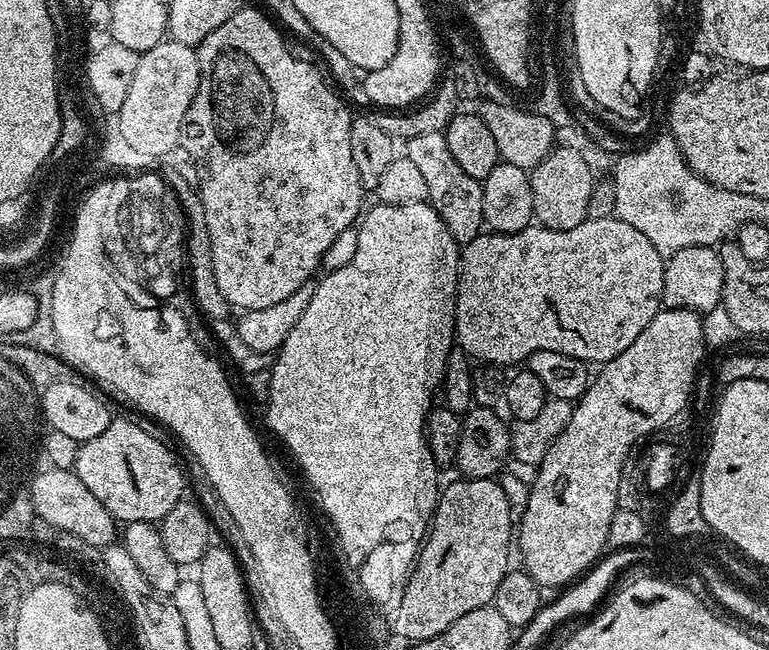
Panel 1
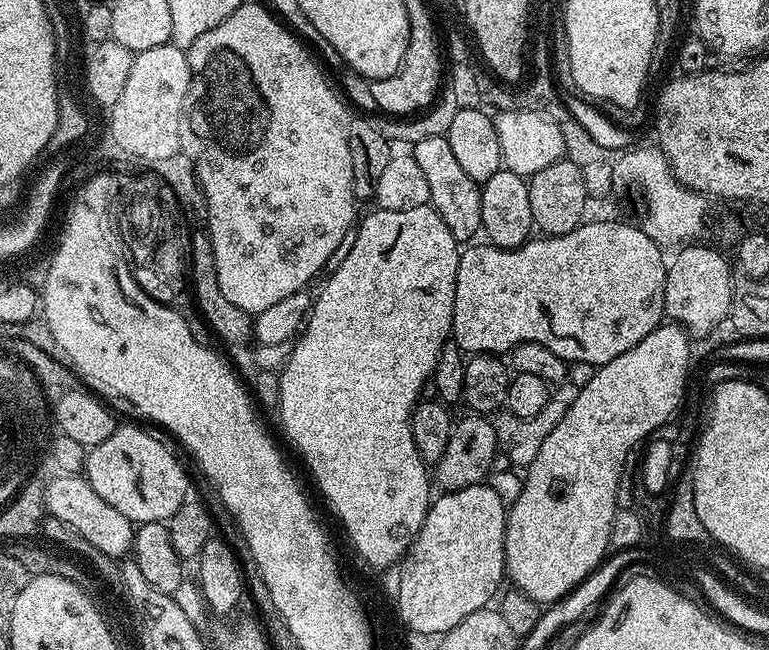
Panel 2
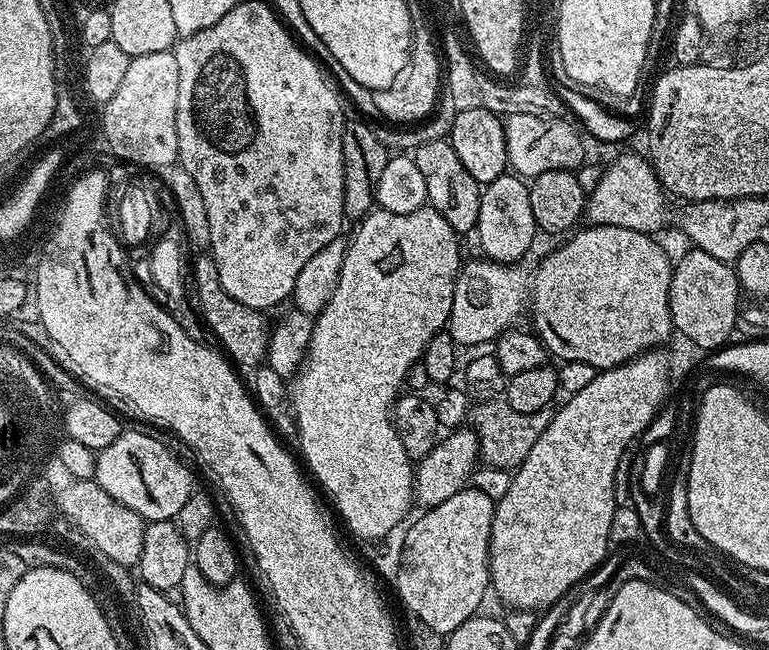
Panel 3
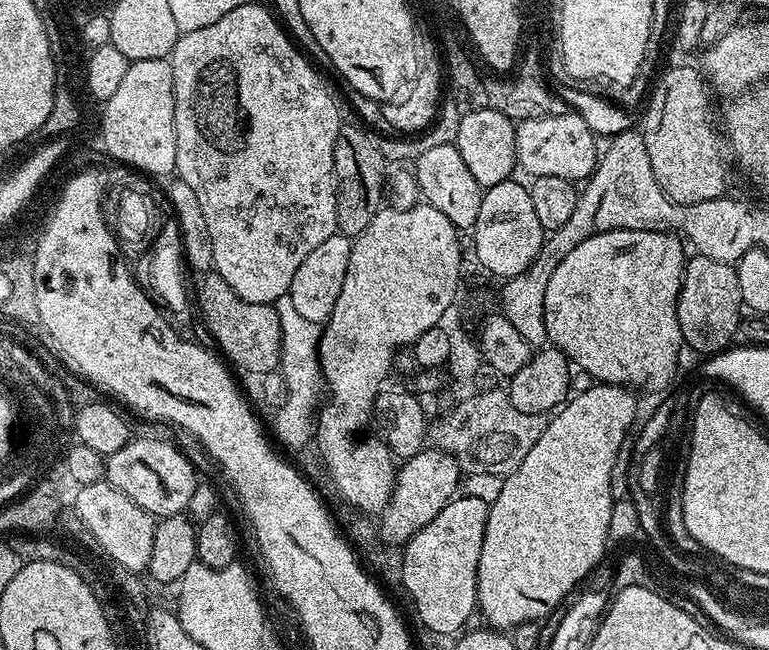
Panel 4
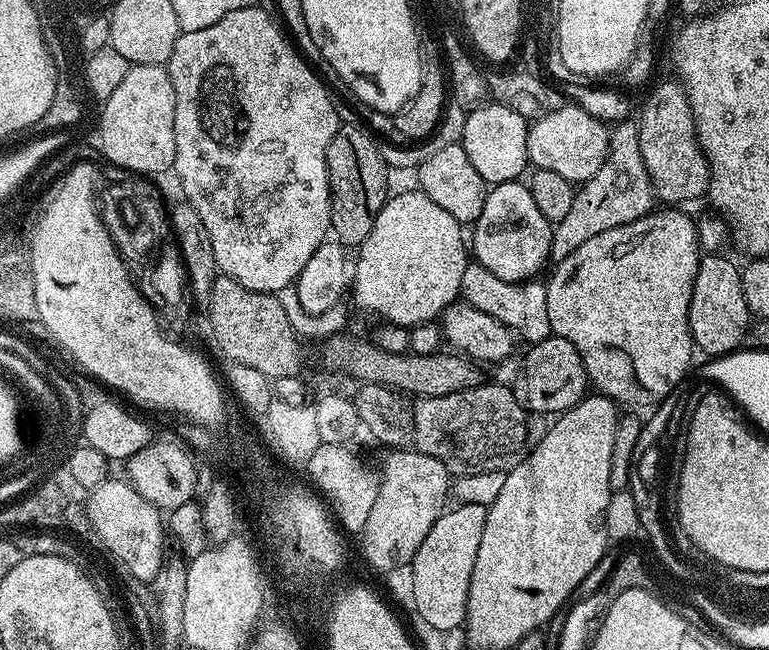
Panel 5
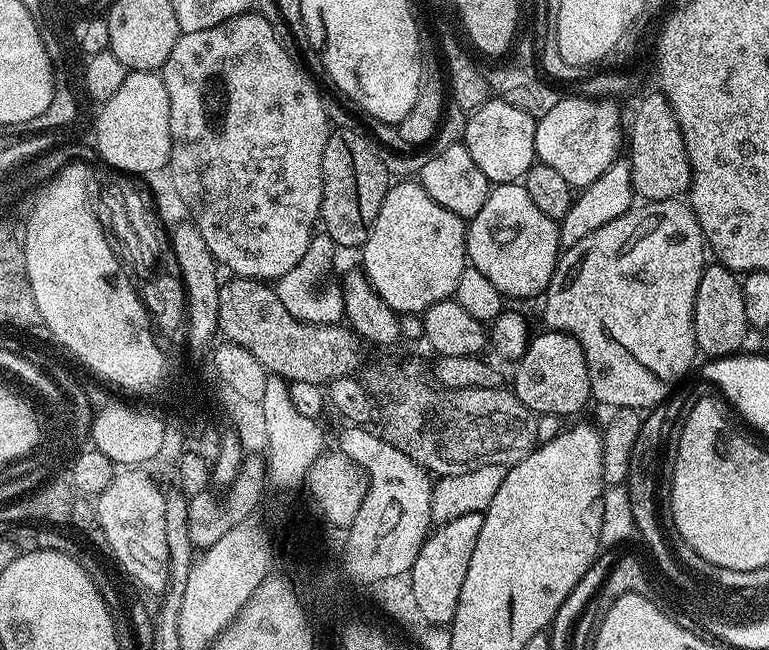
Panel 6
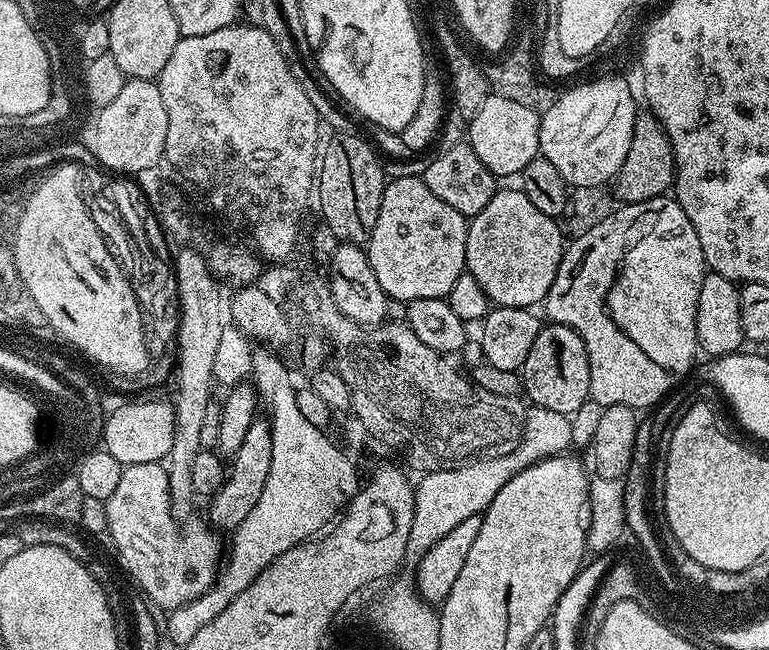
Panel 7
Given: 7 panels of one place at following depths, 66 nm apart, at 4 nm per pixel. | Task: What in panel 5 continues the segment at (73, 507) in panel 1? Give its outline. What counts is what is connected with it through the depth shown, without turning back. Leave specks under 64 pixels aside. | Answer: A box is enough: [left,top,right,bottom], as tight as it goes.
[86,478,166,582]

